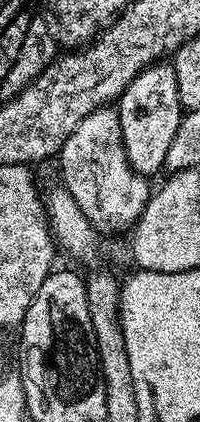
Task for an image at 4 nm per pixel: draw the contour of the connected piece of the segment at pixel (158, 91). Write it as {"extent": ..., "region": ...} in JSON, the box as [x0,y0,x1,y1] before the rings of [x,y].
{"extent":[115,61,183,177],"region":[[[158,61],[140,71],[135,81],[125,87],[115,110],[123,129],[127,161],[141,175],[153,177],[157,170],[165,167],[167,149],[171,149],[171,141],[175,141],[183,114],[172,62]]]}

